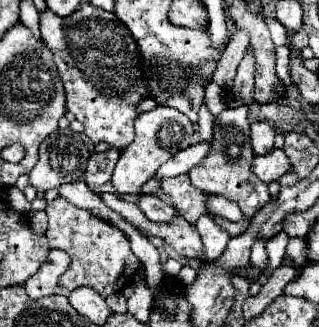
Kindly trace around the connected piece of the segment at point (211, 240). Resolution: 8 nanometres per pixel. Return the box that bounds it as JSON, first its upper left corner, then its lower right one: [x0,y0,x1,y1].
[196,216,228,260]

